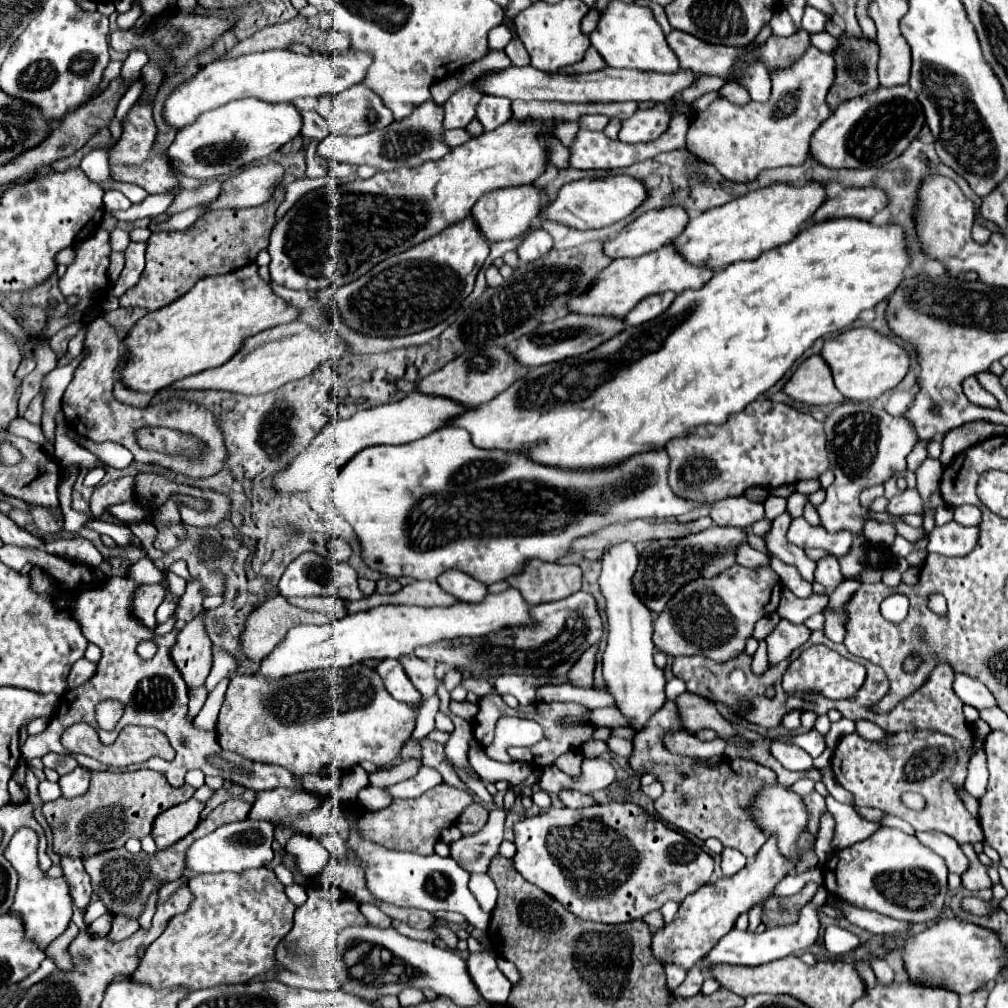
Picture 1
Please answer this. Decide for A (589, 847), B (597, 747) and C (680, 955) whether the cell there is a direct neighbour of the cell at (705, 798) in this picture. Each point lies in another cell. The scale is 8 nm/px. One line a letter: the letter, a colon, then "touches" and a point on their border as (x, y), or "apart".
A: touches (670, 825)
B: apart
C: touches (759, 850)

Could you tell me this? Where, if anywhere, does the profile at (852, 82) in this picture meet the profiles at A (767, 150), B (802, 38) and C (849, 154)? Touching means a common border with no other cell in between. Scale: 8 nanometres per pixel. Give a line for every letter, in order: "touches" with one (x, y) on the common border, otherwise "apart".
A: touches (831, 84)
B: apart
C: touches (856, 96)

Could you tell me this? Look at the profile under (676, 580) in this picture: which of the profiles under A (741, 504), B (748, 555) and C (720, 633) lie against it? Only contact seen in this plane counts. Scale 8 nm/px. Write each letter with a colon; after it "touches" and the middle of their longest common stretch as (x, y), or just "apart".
A: touches (730, 526)
B: touches (735, 550)
C: touches (693, 580)

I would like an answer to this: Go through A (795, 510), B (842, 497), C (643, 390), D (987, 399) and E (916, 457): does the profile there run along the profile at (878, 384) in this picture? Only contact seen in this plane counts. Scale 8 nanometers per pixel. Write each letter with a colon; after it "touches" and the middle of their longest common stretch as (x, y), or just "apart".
A: apart
B: touches (861, 401)
C: touches (838, 332)
D: apart
E: apart

